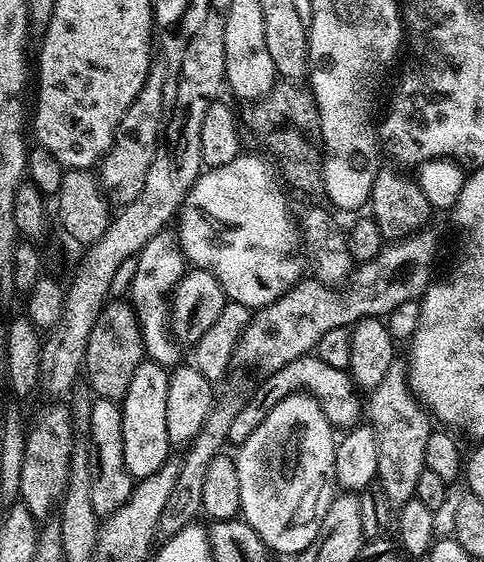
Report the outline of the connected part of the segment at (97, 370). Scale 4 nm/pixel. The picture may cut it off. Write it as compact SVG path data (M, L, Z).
M113 299L104 306L95 327L89 334L89 346L85 355L96 396L107 397L116 402L125 398L135 371L147 357L145 343L141 339L141 325L137 322L137 313L128 300Z

